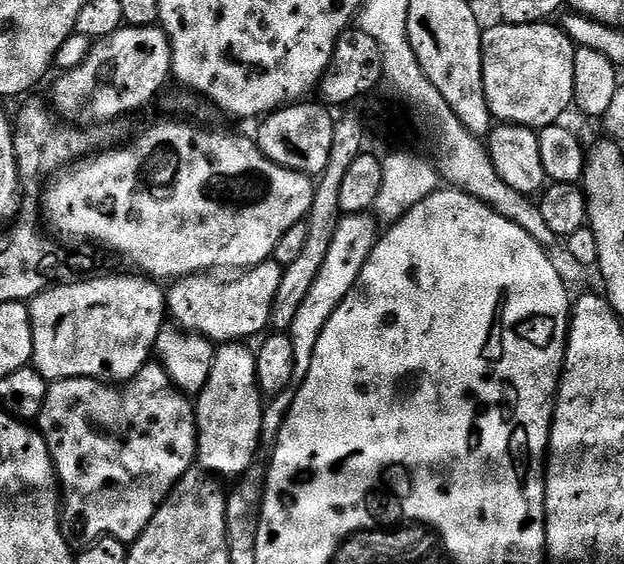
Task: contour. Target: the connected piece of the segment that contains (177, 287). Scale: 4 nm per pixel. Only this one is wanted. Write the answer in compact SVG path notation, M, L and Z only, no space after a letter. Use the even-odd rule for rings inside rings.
M267 261L243 270L235 279L221 283L214 273L188 275L166 291L168 315L179 328L205 335L218 345L248 341L252 335L261 336L270 326L274 303L282 288L283 264ZM263 330L263 331L262 331ZM262 331L262 332L261 332Z

